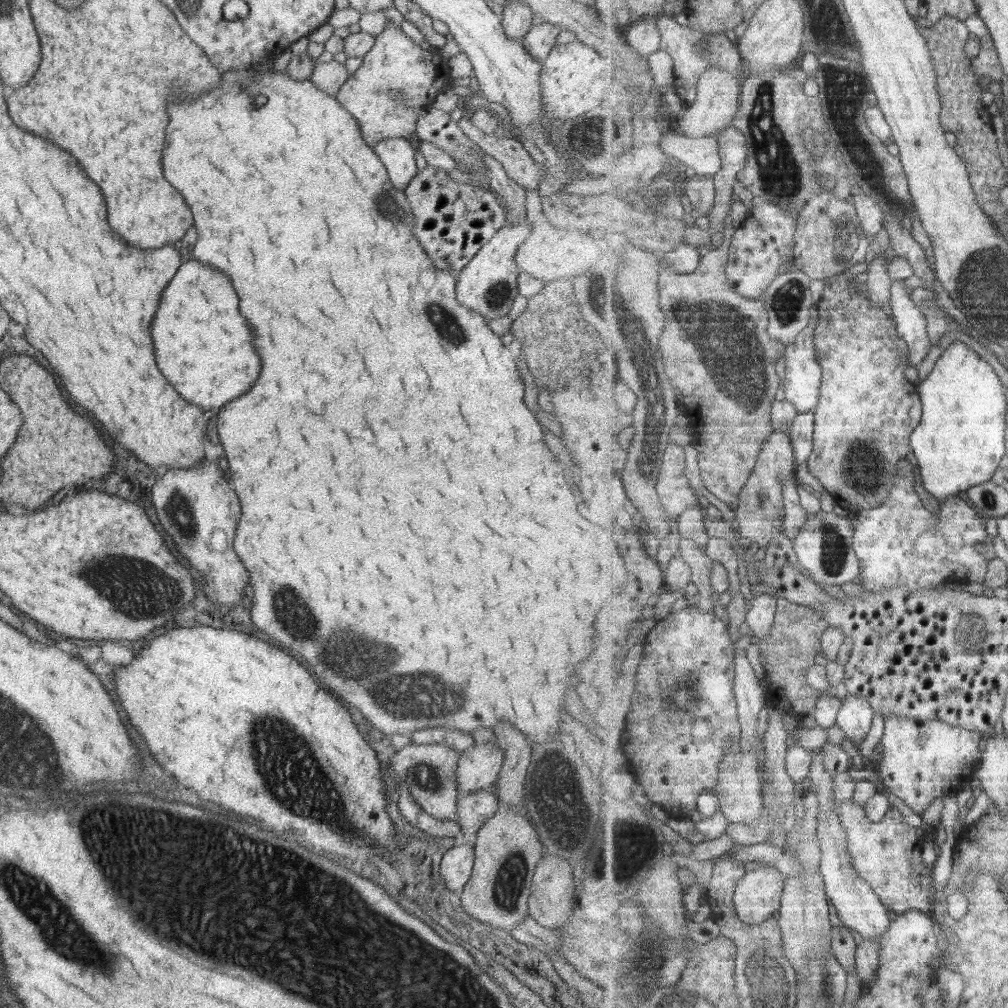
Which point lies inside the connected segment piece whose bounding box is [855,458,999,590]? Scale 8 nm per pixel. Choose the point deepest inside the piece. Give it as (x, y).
(897, 546)

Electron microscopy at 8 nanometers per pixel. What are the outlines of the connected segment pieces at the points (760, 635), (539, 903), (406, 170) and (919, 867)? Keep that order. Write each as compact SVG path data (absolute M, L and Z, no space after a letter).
M762 594L752 600L747 626L756 633L758 640L763 641L772 630L779 611L779 599L774 594Z
M544 854L536 866L535 874L532 879L531 893L528 898L528 914L544 927L550 930L556 929L561 925L570 921L571 913L566 911L566 906L570 906L570 902L574 902L574 883L576 881L575 867L568 860L558 858L554 854Z
M385 138L373 146L378 159L384 163L392 184L403 191L417 173L415 147L409 138Z
M856 798L846 800L835 800L842 824L847 828L850 846L848 851L854 857L854 865L860 873L860 877L872 883L874 890L882 897L882 901L897 914L920 910L933 915L937 911L936 892L933 891L936 879L935 866L928 866L922 856L923 838L920 837L918 827L906 822L906 818L899 812L890 812L889 816L882 822L876 822L870 818L865 804L858 802Z

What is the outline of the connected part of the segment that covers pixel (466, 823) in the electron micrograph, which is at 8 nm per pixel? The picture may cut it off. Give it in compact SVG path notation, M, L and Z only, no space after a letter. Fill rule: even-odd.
M492 788L478 789L457 799L458 824L462 834L477 834L477 830L496 812L500 805Z

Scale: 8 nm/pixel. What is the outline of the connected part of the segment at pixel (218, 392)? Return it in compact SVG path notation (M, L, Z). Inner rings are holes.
M196 260L184 262L172 282L166 286L160 300L160 308L152 320L150 334L154 340L154 358L158 362L160 372L168 378L168 382L176 388L180 396L184 396L192 404L198 404L204 410L218 408L238 398L258 378L258 354L252 346L250 328L238 312L238 296L234 288L230 286L226 276L218 274L218 270L202 266Z

